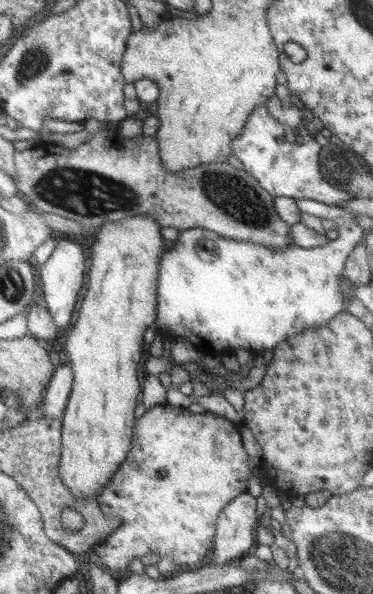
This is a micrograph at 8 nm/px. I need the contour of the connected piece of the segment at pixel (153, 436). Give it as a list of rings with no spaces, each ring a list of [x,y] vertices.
[[[168,404],[148,408],[138,420],[134,420],[132,448],[128,450],[124,464],[112,476],[112,482],[108,482],[98,498],[98,508],[104,518],[120,518],[122,522],[118,528],[102,536],[92,546],[92,552],[98,556],[102,568],[116,578],[128,574],[130,560],[140,560],[144,554],[156,554],[160,560],[168,556],[176,570],[200,568],[202,558],[212,552],[218,514],[228,502],[246,492],[252,468],[254,464],[250,464],[250,458],[242,448],[238,424],[232,424],[220,414],[192,414],[188,408],[174,408]]]

